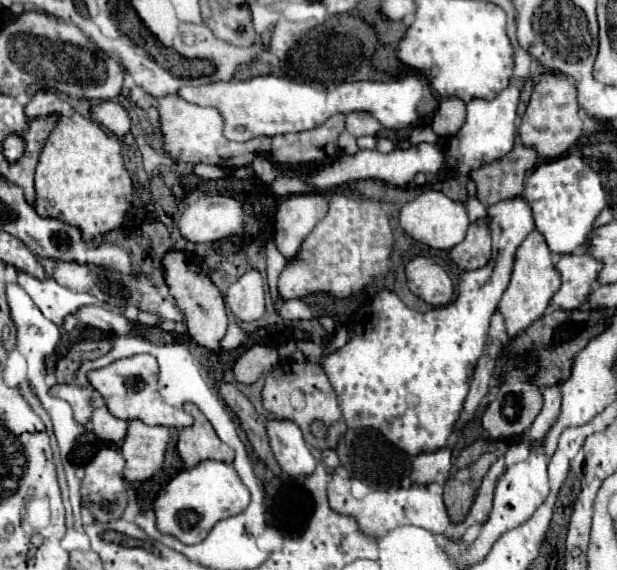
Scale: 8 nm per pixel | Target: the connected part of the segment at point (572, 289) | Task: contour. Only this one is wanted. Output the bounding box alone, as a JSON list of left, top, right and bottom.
[551,254,601,312]

